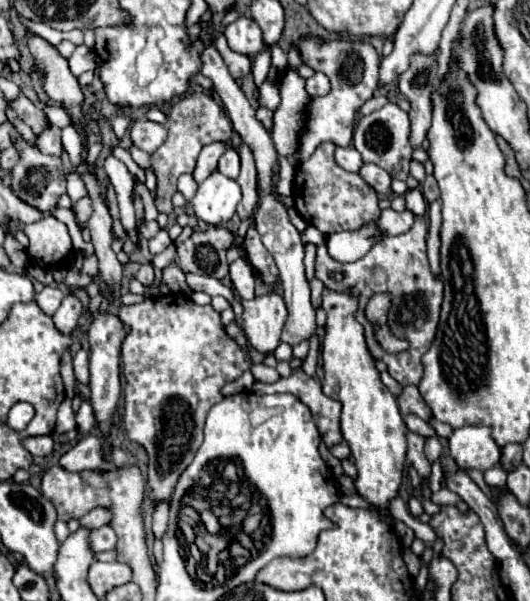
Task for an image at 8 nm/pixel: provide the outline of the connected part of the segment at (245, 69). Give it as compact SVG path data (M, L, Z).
M220 35L220 37L214 39L214 47L216 47L218 53L222 55L222 59L224 59L224 63L228 65L228 71L230 71L230 75L232 75L234 79L240 79L240 77L244 77L244 75L250 73L250 57L232 51L232 49L228 47L224 35Z

